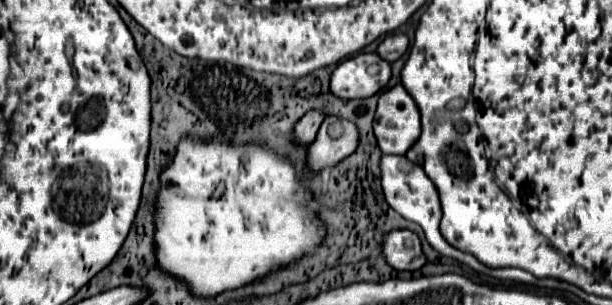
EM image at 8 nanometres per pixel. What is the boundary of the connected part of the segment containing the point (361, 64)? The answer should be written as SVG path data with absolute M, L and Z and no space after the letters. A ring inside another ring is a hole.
M375 52L343 60L331 74L329 90L343 100L369 98L379 92L391 76L391 66Z

